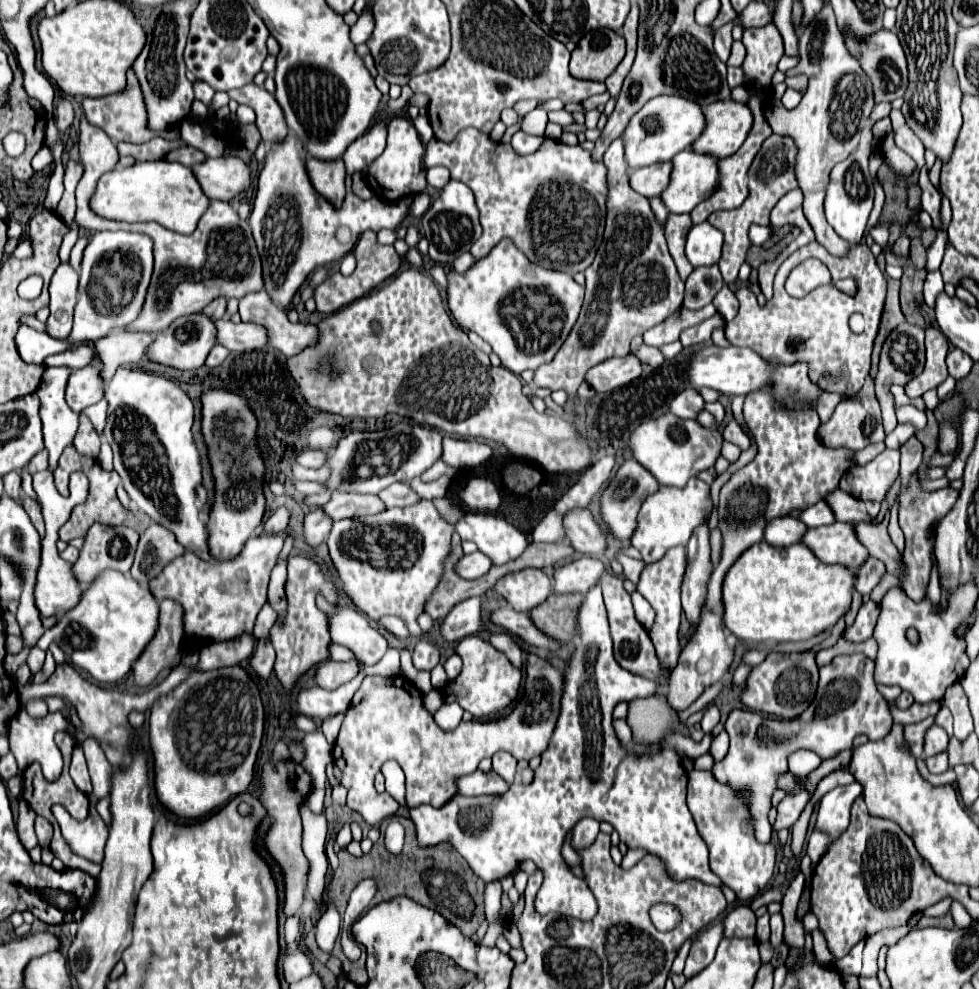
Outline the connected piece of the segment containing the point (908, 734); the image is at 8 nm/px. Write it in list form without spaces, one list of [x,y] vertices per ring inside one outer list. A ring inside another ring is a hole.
[[[930,716],[930,718],[926,718],[926,720],[918,722],[918,724],[904,726],[904,738],[906,738],[906,742],[910,744],[912,754],[914,754],[916,758],[920,758],[922,752],[924,752],[924,736],[926,736],[926,730],[928,730],[930,726],[934,726],[934,716]]]

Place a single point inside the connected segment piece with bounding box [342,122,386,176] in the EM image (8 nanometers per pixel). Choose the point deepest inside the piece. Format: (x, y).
(360, 154)

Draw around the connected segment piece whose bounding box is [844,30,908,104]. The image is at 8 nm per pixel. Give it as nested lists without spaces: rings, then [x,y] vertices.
[[[880,30],[880,32],[876,32],[872,38],[866,38],[864,44],[856,44],[856,42],[854,42],[852,38],[848,38],[846,34],[844,34],[844,38],[846,38],[848,50],[852,50],[852,54],[858,58],[858,62],[860,62],[862,68],[866,70],[866,74],[872,78],[872,84],[874,84],[874,100],[876,100],[876,104],[878,104],[878,102],[892,102],[892,100],[902,98],[902,96],[906,94],[906,90],[908,90],[906,54],[904,54],[904,48],[902,48],[902,44],[900,44],[900,40],[898,40],[898,36],[896,36],[894,32],[890,32],[890,30]]]

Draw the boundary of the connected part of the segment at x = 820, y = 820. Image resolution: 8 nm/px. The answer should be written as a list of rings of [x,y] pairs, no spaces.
[[[852,782],[848,786],[838,786],[830,790],[822,800],[818,808],[818,818],[816,818],[816,830],[826,832],[830,836],[830,844],[834,844],[840,834],[848,828],[850,824],[850,808],[852,802],[860,796],[860,784]]]

